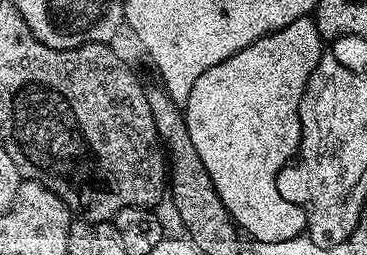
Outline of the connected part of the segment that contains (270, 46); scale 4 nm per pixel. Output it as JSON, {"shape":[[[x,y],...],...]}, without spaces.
{"shape":[[[311,17],[299,18],[273,34],[264,34],[257,42],[250,43],[248,47],[234,52],[229,59],[215,64],[214,67],[202,73],[202,76],[198,77],[197,83],[194,84],[187,105],[183,107],[184,119],[190,128],[190,140],[194,140],[194,148],[198,148],[198,156],[202,156],[202,164],[206,164],[206,172],[210,172],[210,180],[214,180],[214,188],[228,210],[284,210],[284,206],[288,206],[288,203],[291,202],[290,200],[280,202],[282,193],[278,192],[278,188],[275,186],[276,174],[279,173],[276,162],[280,162],[280,158],[284,158],[284,154],[288,154],[288,146],[292,146],[292,138],[302,138],[300,103],[311,74],[315,72],[316,66],[322,62],[320,45],[322,45],[322,39],[315,21]]]}

